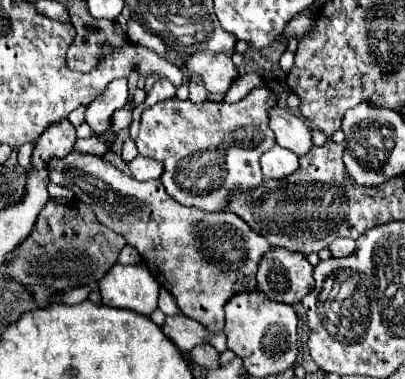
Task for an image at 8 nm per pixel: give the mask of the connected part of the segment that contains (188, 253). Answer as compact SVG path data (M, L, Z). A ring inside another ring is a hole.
M70 151L68 157L60 157L60 159L56 157L56 159L48 161L48 175L50 175L50 181L54 181L56 185L70 189L78 201L90 205L96 219L102 225L106 225L114 233L122 235L126 239L126 243L140 253L142 261L148 265L150 273L156 277L156 281L160 281L160 285L166 287L174 295L180 311L186 317L192 317L198 323L202 323L208 331L222 331L224 305L230 295L246 291L246 289L256 289L258 263L264 257L264 253L268 253L272 249L272 245L264 237L254 233L234 213L230 213L230 211L208 213L208 211L196 209L196 207L180 205L176 199L172 199L166 193L162 181L144 181L144 183L136 181L134 177L126 175L124 171L120 171L118 167L108 163L104 157L90 155L90 153ZM230 243L242 243L242 259L234 265L228 263Z

